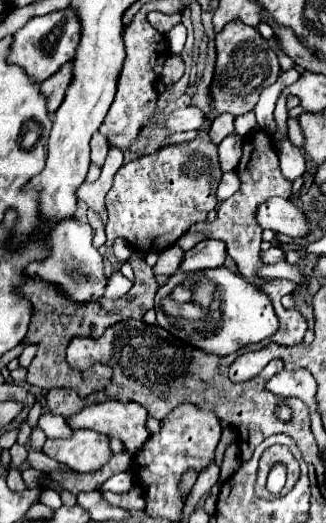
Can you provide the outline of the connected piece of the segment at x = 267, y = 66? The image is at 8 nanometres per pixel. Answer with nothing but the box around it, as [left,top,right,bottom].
[213,21,281,117]

